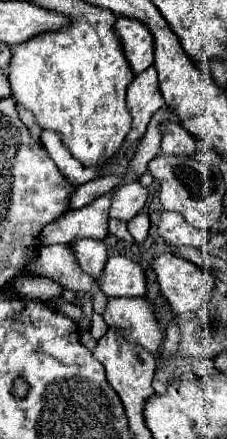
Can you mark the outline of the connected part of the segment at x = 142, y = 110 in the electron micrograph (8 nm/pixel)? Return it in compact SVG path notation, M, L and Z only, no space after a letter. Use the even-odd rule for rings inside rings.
M155 67L145 69L143 73L135 75L127 89L127 107L133 117L133 127L129 135L125 137L125 143L131 147L137 147L141 137L147 131L149 119L157 109L165 105L161 93L159 93L159 83L157 83L157 73Z

